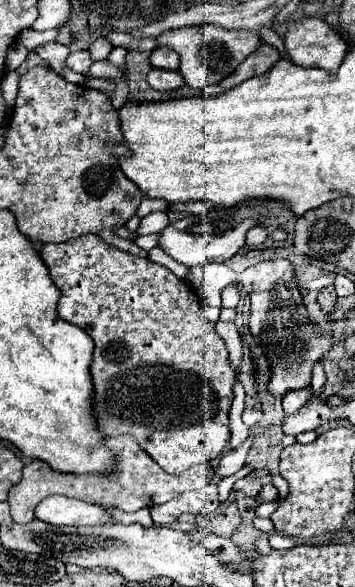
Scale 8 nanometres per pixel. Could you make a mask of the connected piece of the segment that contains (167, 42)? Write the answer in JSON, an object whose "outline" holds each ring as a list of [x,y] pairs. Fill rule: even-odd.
{"outline":[[[202,25],[202,37],[198,37],[200,27],[182,27],[172,29],[168,33],[162,33],[156,41],[158,47],[170,47],[180,55],[180,75],[190,87],[204,89],[214,83],[220,83],[256,45],[260,45],[258,37],[252,37],[252,33],[240,33],[240,31],[224,31],[216,25]]]}

